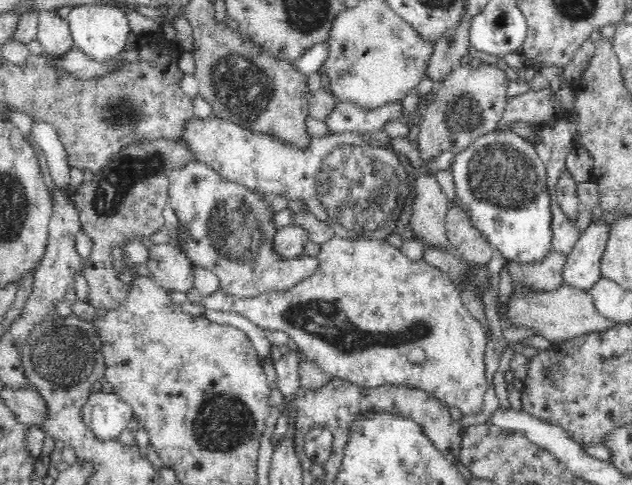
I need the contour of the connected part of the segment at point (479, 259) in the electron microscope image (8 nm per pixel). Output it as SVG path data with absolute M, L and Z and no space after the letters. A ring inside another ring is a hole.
M451 204L445 226L450 245L465 260L483 264L490 262L491 258L497 255L487 238L471 223L464 207Z

